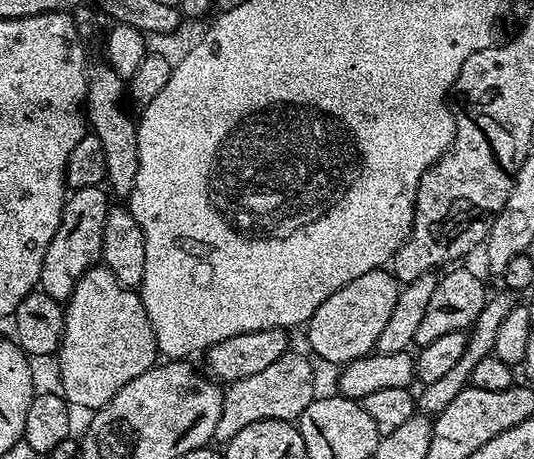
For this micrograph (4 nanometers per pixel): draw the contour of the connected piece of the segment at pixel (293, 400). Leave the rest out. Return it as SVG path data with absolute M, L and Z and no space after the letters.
M290 351L284 353L271 367L259 371L255 375L247 375L247 379L232 382L225 389L223 411L219 415L219 423L215 423L213 441L224 443L235 439L243 427L251 427L251 423L260 421L296 422L307 411L309 404L315 400L313 393L313 365L308 356Z

